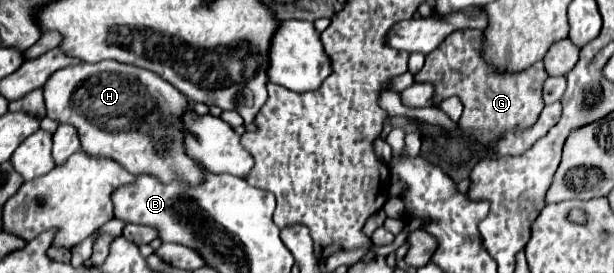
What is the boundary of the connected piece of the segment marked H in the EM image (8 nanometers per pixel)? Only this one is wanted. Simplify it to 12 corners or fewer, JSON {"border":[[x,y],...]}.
{"border":[[118,61],[50,75],[46,115],[86,155],[192,183],[186,97]]}

